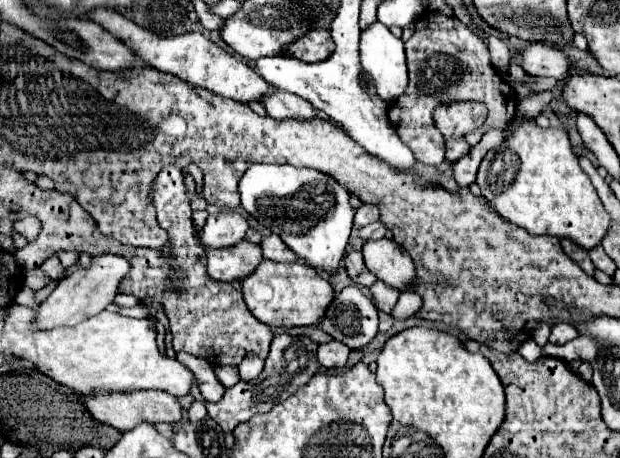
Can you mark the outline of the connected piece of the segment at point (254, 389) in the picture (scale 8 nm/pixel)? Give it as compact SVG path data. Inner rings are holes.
M277 334L271 342L271 352L265 360L265 368L259 374L259 378L251 382L237 382L235 386L225 390L225 396L217 403L205 401L208 415L223 428L225 434L231 434L237 424L247 422L253 414L271 410L275 404L287 400L305 382L309 382L309 378L319 370L319 362L315 354L317 354L317 344L309 336Z

